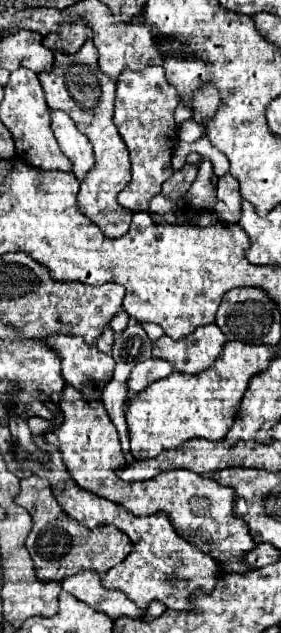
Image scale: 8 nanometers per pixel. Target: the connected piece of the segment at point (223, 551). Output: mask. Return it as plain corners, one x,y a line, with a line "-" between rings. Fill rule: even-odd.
67,386
61,392
59,408
65,416
65,422
57,430
45,434
45,440
61,448
63,464
83,490
107,498
135,516
151,516
157,512
169,514
169,522
173,524
175,532
219,564
225,564
223,572
245,574
253,570
241,564
241,556
245,556
245,552
257,544
249,536
247,524
233,516
233,488
221,486
211,478
187,470
167,470
149,482
123,482
115,472
125,466
125,456
121,452
117,428
109,420
103,404
89,404
85,396
81,398
75,388

